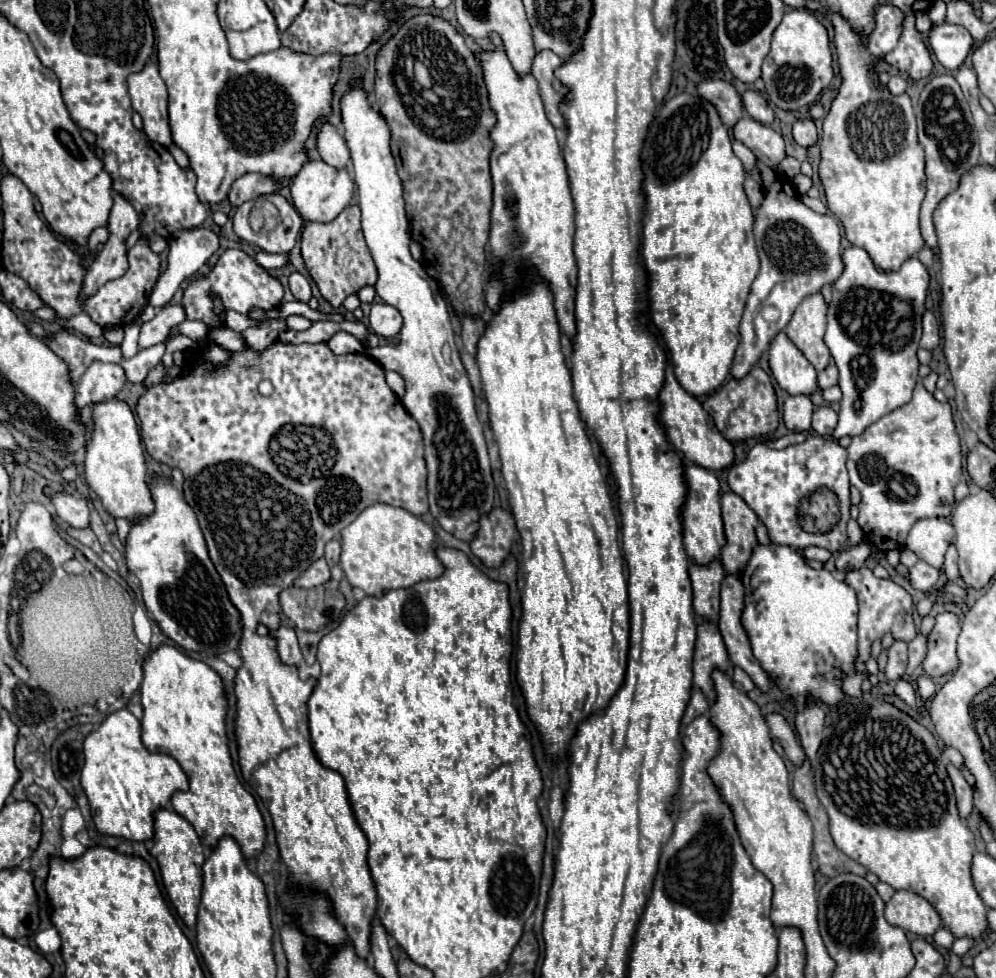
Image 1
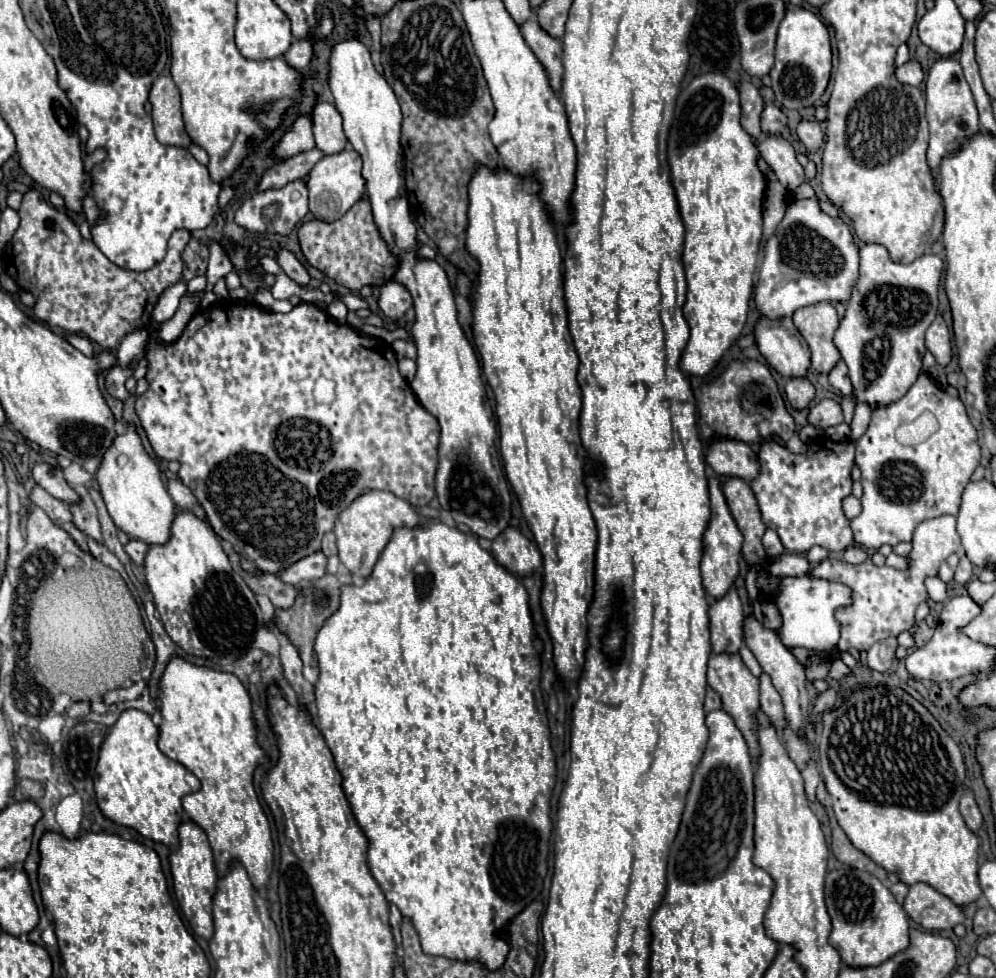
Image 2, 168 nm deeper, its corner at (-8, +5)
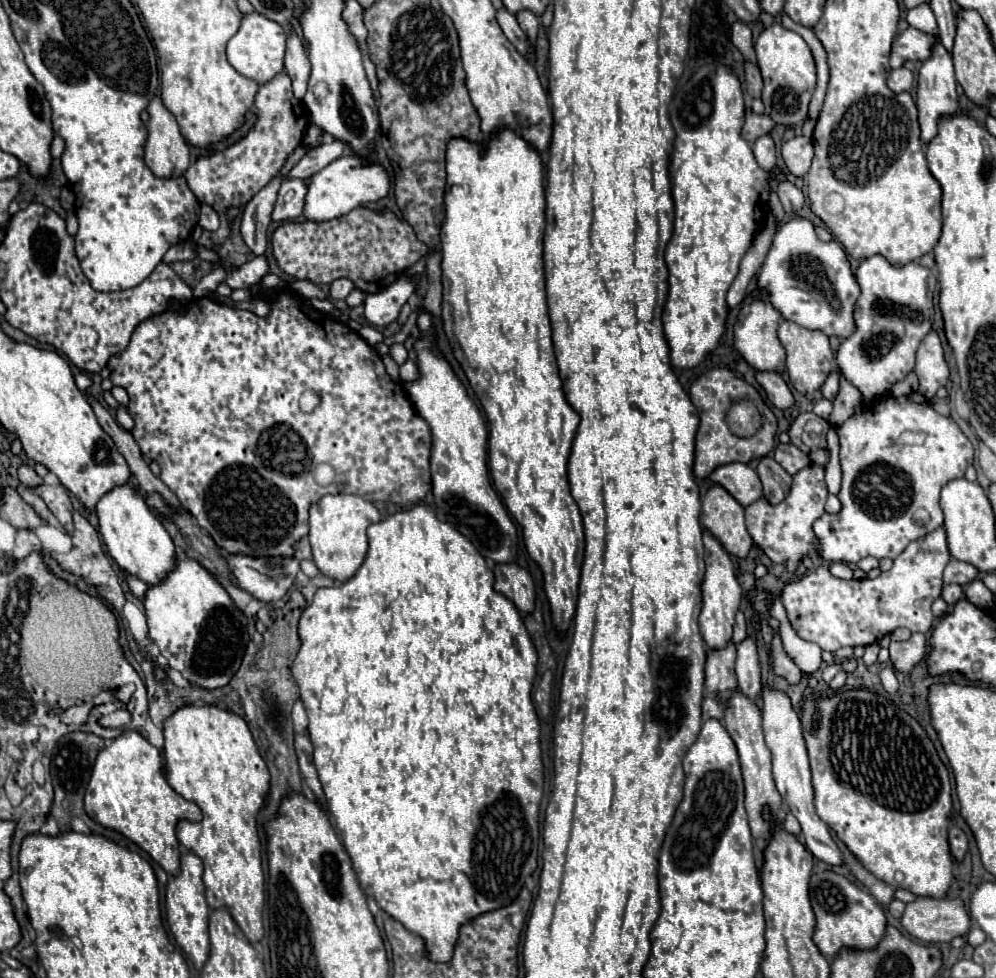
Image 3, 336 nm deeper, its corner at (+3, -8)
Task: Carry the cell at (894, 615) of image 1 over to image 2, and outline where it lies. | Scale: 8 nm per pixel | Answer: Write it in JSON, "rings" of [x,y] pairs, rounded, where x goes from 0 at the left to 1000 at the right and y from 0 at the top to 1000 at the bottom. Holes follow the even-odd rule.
{"rings":[[[942,528],[936,532],[928,532],[918,542],[916,564],[912,566],[914,579],[909,584],[892,579],[878,579],[871,571],[863,579],[829,571],[819,577],[811,589],[827,591],[833,595],[843,595],[855,603],[855,620],[847,620],[847,624],[839,624],[839,634],[843,636],[843,656],[841,663],[849,667],[851,663],[871,665],[882,654],[892,650],[902,650],[906,644],[914,644],[918,638],[918,626],[924,616],[932,613],[932,605],[928,593],[932,589],[940,589],[944,577],[964,560],[964,550],[960,544],[958,528]]]}

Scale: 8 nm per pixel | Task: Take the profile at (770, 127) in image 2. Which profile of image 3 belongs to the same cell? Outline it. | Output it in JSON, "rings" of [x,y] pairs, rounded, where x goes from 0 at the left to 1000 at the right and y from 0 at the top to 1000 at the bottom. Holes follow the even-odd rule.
{"rings":[[[764,138],[756,146],[756,158],[758,158],[764,173],[772,175],[778,171],[778,146],[776,146],[774,138]]]}

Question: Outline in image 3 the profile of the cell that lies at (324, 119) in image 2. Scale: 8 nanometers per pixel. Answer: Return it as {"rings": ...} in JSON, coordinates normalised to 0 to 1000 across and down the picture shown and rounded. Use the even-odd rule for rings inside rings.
{"rings":[[[312,126],[310,132],[308,132],[308,138],[306,138],[306,142],[304,142],[304,148],[308,148],[310,152],[316,152],[316,150],[324,148],[324,142],[326,142],[324,138],[326,138],[324,132],[318,130],[316,126]]]}

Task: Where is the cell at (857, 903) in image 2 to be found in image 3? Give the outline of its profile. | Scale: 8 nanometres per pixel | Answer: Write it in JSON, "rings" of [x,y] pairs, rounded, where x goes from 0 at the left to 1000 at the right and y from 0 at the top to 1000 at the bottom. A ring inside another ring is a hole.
{"rings":[[[836,891],[818,893],[814,897],[812,915],[820,940],[816,964],[820,966],[826,979],[836,981],[842,976],[844,970],[860,970],[860,972],[881,970],[881,966],[887,962],[891,950],[891,940],[887,929],[879,923],[879,919],[868,909],[860,907],[846,895]]]}

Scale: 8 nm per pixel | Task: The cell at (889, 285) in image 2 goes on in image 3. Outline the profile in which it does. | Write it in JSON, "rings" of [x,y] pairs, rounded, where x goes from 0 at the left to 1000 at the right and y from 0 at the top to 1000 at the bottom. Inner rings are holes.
{"rings":[[[877,261],[862,269],[858,283],[864,293],[856,320],[858,338],[844,349],[840,373],[848,388],[862,398],[866,412],[877,414],[885,410],[885,406],[889,406],[901,390],[909,388],[917,379],[921,353],[935,338],[935,279],[923,269],[911,269],[901,275],[895,273],[885,261]]]}

